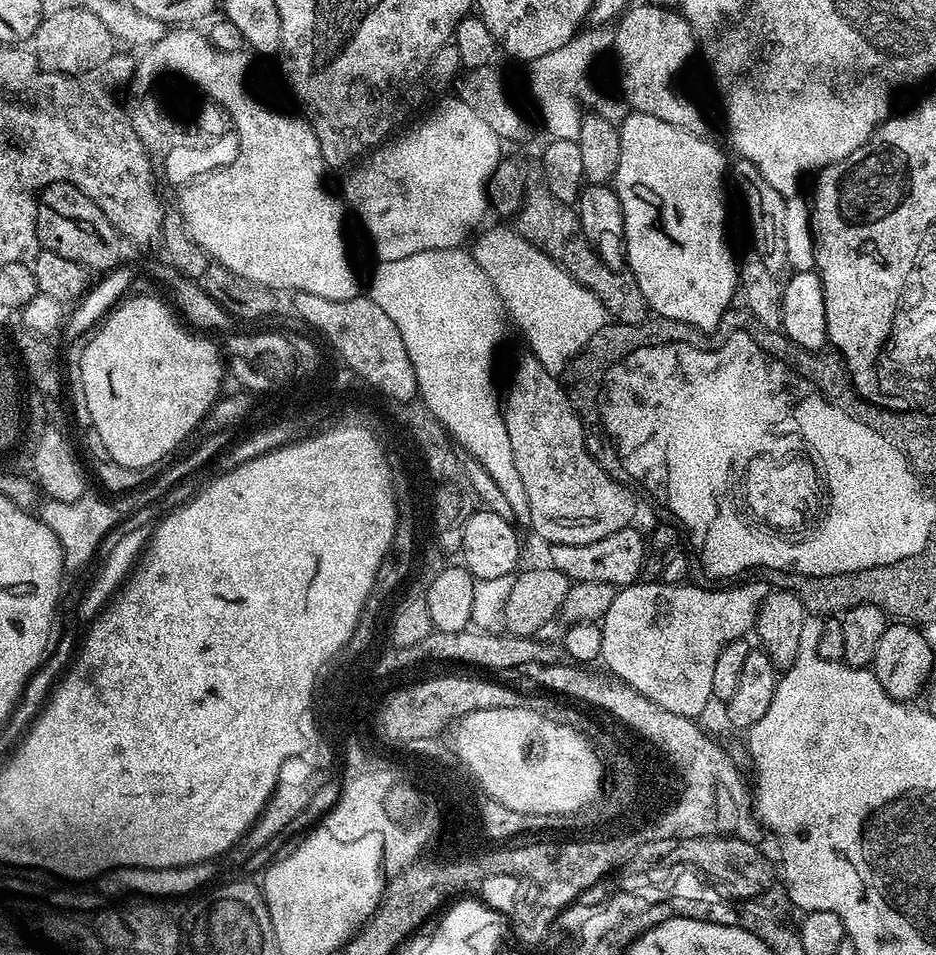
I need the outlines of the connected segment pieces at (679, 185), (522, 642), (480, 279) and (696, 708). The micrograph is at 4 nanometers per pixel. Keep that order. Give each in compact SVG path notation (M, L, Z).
M645 112L628 114L624 121L619 121L618 127L620 129L620 153L618 154L618 170L614 177L614 187L624 215L624 251L627 271L638 282L638 290L648 292L648 300L652 300L652 304L656 304L656 308L660 308L660 312L666 313L667 320L696 320L696 324L716 324L716 316L720 316L720 308L724 308L724 300L728 300L728 292L732 292L732 284L738 279L738 264L735 259L732 261L732 252L728 249L728 200L724 197L724 156L720 153L719 146L711 144L708 138L696 136L693 132L687 132L678 126L670 126L670 122L662 122L662 118L654 118Z
M433 630L429 636L419 642L420 652L428 652L427 661L453 660L456 664L473 664L476 668L493 668L504 672L507 668L517 670L527 663L562 664L568 660L563 643L547 644L536 636L496 636L492 630L465 630L462 632L438 632Z
M460 248L410 254L410 258L383 261L379 267L372 276L370 295L378 306L382 306L382 310L386 310L394 326L398 326L398 334L402 334L402 342L406 342L406 350L414 366L419 399L455 436L456 444L466 450L467 455L480 464L496 483L495 491L508 500L516 500L517 514L527 518L530 498L526 498L526 486L522 486L522 478L518 475L514 449L510 447L510 434L506 434L502 404L492 385L492 355L504 336L505 317L502 315L500 295L492 287L488 275L480 269L480 264Z
M637 582L621 587L616 593L614 602L610 602L610 610L602 618L604 629L604 645L602 646L603 663L608 663L607 671L618 679L624 681L637 692L640 692L658 707L664 708L678 716L699 718L708 708L708 700L713 699L712 687L714 686L714 662L718 662L718 654L728 643L737 638L744 638L756 627L756 613L760 610L760 603L768 597L770 588L764 584L744 584L741 588L732 588L729 592L719 592L716 588L695 588L689 582L659 582L660 584L644 584Z

